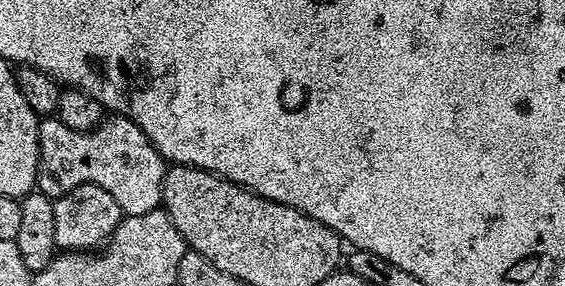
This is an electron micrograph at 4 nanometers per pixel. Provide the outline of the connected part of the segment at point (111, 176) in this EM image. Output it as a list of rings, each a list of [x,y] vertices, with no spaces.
[[[109,115],[90,132],[70,130],[66,122],[41,119],[38,130],[38,174],[36,188],[53,198],[74,190],[74,186],[97,184],[118,202],[124,216],[141,216],[161,207],[166,161],[130,118]]]

